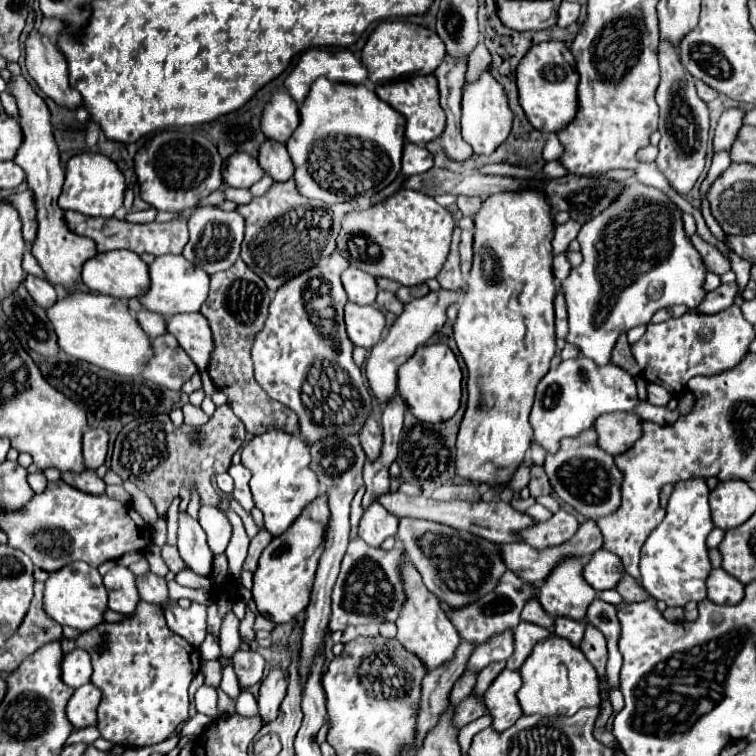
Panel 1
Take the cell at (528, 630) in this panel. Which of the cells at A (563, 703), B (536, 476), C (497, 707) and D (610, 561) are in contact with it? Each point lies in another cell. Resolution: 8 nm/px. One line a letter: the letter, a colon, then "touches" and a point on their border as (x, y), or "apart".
A: touches (531, 650)
B: apart
C: touches (511, 669)
D: apart

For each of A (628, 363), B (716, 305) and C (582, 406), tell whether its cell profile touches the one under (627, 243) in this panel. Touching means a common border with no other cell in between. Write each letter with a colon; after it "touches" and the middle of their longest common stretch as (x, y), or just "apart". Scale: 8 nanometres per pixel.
A: touches (614, 345)
B: touches (701, 301)
C: touches (593, 360)

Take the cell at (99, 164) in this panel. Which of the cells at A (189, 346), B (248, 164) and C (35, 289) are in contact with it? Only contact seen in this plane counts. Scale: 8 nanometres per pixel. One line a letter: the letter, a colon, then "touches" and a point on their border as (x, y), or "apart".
A: apart
B: apart
C: apart

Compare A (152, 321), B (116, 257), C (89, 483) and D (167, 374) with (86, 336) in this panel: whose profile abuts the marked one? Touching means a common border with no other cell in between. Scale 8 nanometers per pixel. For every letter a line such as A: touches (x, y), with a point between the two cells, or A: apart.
A: touches (141, 327)
B: touches (109, 295)
C: apart
D: touches (150, 357)

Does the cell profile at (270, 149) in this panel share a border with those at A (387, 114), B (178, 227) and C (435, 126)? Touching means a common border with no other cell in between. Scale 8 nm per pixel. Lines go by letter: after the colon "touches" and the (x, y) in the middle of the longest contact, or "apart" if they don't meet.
A: touches (290, 159)
B: apart
C: apart

